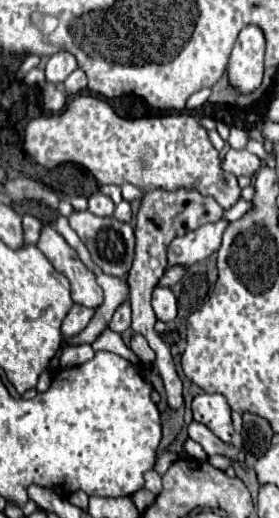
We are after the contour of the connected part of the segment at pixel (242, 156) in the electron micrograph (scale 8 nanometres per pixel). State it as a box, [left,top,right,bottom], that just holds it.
[222,149,262,177]

